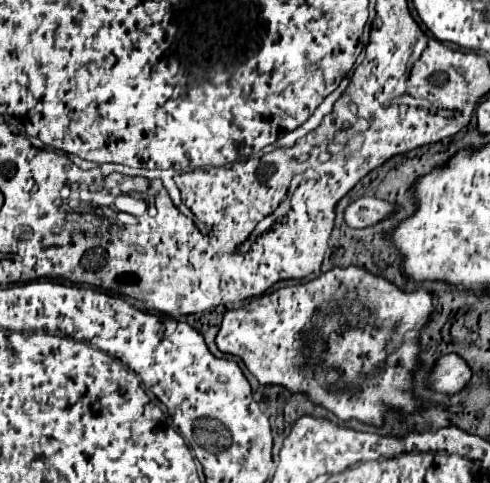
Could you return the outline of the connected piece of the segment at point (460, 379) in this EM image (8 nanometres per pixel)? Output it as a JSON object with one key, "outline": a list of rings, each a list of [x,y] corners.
{"outline":[[[446,355],[438,359],[438,365],[432,369],[428,383],[434,391],[456,393],[470,381],[470,367],[458,355]]]}

